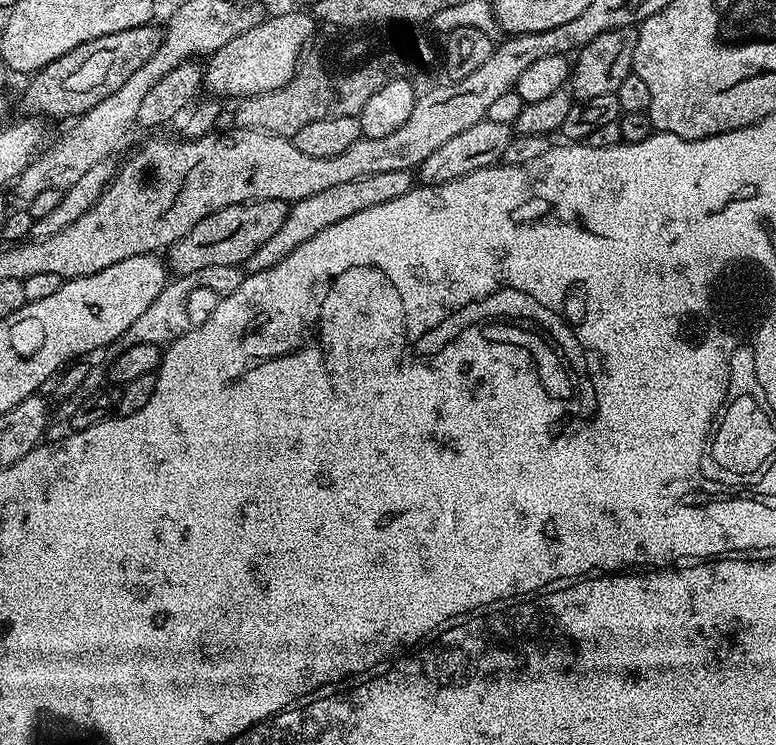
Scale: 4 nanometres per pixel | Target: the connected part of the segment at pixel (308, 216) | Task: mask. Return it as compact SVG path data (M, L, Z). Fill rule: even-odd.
M386 170L386 174L374 174L366 178L354 178L354 182L341 182L339 186L330 186L330 190L322 190L319 194L310 194L310 198L295 201L288 209L286 222L278 229L278 234L262 242L250 254L246 262L249 273L270 270L270 266L278 266L282 258L294 254L302 242L310 242L314 234L326 230L326 226L334 226L334 222L342 222L350 218L350 214L362 214L362 210L370 210L370 206L382 206L382 202L394 202L394 198L402 198L414 186L412 172L406 170Z

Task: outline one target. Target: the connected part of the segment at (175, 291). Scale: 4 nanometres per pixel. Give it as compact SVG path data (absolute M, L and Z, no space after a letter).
M210 266L206 270L192 272L189 276L169 279L168 285L150 302L149 308L134 321L134 326L126 330L115 342L117 349L129 348L135 344L159 344L167 346L173 340L177 340L186 331L184 324L184 303L195 294L199 288L205 288L208 292L217 292L217 297L223 298L234 294L238 286L244 281L245 273L237 266Z

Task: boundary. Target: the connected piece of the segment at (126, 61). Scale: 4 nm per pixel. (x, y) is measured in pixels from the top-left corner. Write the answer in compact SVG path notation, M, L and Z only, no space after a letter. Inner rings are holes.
M136 28L94 38L40 69L24 88L24 108L28 111L25 113L36 118L49 116L52 120L71 121L98 106L102 98L114 94L114 90L134 74L132 58L140 52L140 38L134 38L132 34L136 34Z

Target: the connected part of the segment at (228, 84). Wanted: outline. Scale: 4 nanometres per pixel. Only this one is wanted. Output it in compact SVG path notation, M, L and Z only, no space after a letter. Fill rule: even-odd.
M293 10L290 13L269 15L258 26L246 30L238 38L233 38L222 46L222 50L213 52L207 57L204 68L203 87L208 88L213 97L236 96L247 98L261 96L267 92L278 90L290 82L296 73L296 65L302 59L302 53L309 47L312 35L318 28L317 21L313 19L311 11Z

